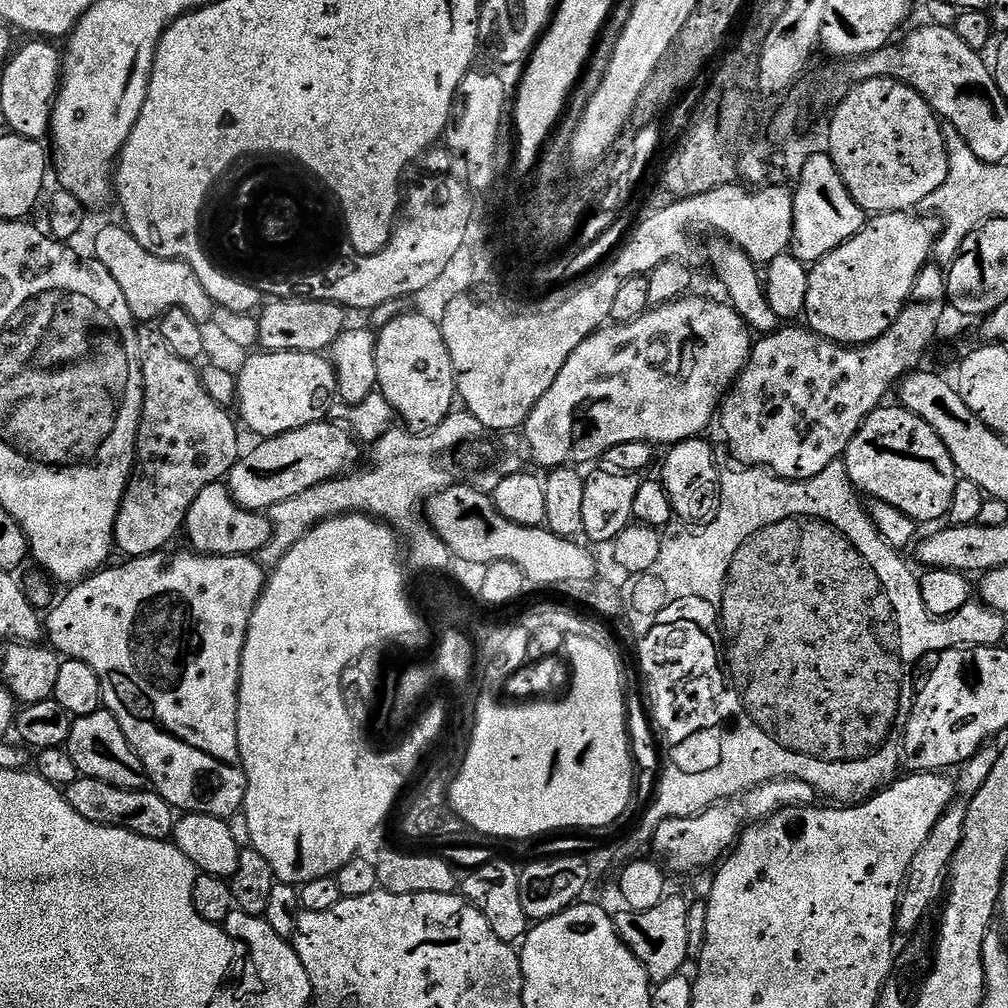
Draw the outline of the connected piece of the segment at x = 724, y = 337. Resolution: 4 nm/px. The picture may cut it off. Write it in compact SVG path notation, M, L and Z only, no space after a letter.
M689 294L683 300L675 300L669 304L661 304L638 317L634 322L619 326L605 326L600 331L595 332L590 338L570 354L566 366L562 366L562 374L554 378L554 386L546 390L546 394L536 403L530 418L526 421L522 429L522 435L528 439L528 448L532 451L532 456L544 467L544 470L562 468L565 466L581 466L587 460L599 461L606 450L618 446L622 442L646 442L653 446L671 446L680 444L684 440L694 440L705 435L708 423L715 421L718 416L718 409L725 396L728 395L733 384L736 383L744 367L748 364L748 359L752 353L754 343L753 333L739 314L727 303L719 304L716 300L703 300L697 294Z

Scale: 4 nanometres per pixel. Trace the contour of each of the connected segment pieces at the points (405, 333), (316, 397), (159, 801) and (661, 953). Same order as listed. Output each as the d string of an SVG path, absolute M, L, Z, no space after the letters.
M405 314L379 329L376 337L376 388L409 432L427 434L448 417L457 403L456 375L439 323L428 316Z
M261 351L260 356L252 356L244 365L241 366L240 372L236 376L236 404L238 409L240 408L239 419L242 421L244 419L244 424L252 432L257 432L257 437L267 438L270 436L280 436L284 432L289 432L290 430L298 430L302 426L307 424L315 424L317 422L323 421L325 417L329 415L329 408L332 407L334 403L334 397L337 395L336 387L336 374L332 366L332 362L327 355L321 354L319 352L266 352Z
M81 776L66 789L70 806L95 824L106 824L110 828L124 828L139 836L151 840L168 840L173 835L178 819L172 805L156 793L155 790L141 790L138 788L119 788L89 776Z
M668 894L665 895L664 901L661 902L661 904L654 906L650 910L638 910L637 912L633 912L631 910L620 910L620 913L615 913L614 919L616 921L616 933L618 933L618 935L624 939L624 945L628 947L634 954L634 958L638 958L638 962L642 962L642 966L648 972L648 979L653 985L661 984L670 978L681 975L683 968L680 967L682 967L683 964L688 960L688 904L683 900L682 897L672 896L672 894Z

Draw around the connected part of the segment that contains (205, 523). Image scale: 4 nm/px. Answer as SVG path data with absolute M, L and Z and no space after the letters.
M227 483L206 486L190 506L184 519L183 531L197 553L206 556L252 556L260 552L271 540L272 528L267 515L250 512L236 503L228 491Z

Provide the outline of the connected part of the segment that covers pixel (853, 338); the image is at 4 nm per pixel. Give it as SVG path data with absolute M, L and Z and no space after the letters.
M882 212L873 215L865 223L862 231L854 234L854 238L850 238L845 244L811 265L804 307L806 324L811 331L838 344L859 346L869 344L871 340L876 340L882 334L886 334L886 330L890 330L898 314L902 314L904 304L914 290L918 274L933 259L936 240L940 237L942 225L939 219L923 220L916 215L920 214Z

